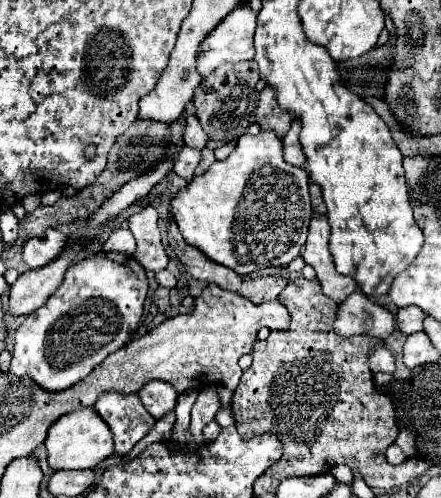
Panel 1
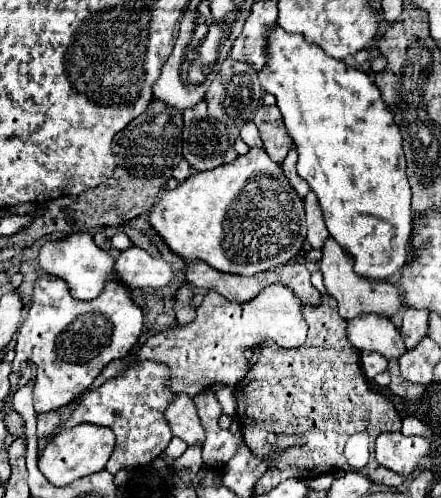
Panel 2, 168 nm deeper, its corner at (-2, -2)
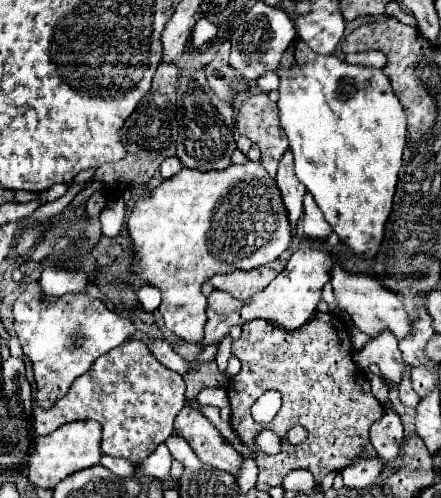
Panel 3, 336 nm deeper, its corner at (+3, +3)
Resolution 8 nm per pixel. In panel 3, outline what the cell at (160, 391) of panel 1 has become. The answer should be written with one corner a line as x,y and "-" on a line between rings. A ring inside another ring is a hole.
184,405
184,409
176,415
174,431
188,441
200,461
232,475
238,471
240,453
224,441
218,429
198,409

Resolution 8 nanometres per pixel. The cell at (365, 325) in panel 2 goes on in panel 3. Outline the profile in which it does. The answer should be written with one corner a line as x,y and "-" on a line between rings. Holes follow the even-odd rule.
384,329
380,335
370,337
370,341
354,355
354,361
358,365
370,365
376,363
382,371
382,377
390,379
392,385
400,383
402,371
404,371
404,361
398,349
398,341
392,335
392,331

